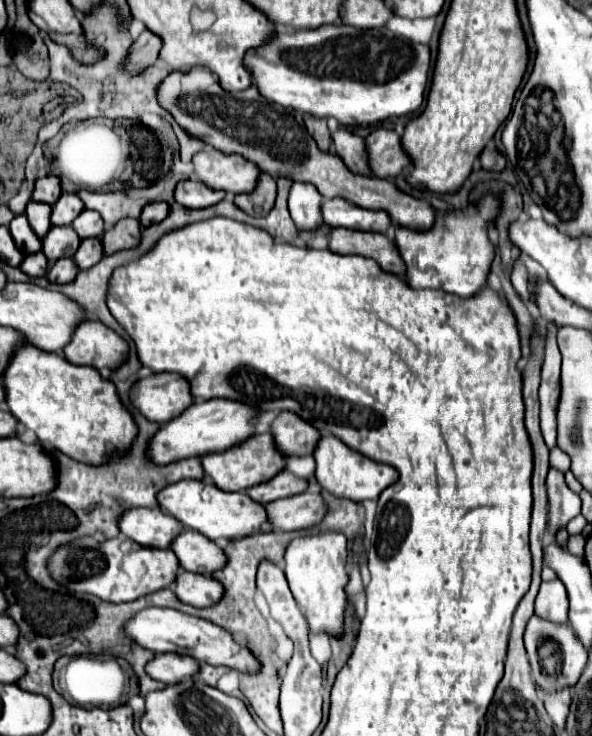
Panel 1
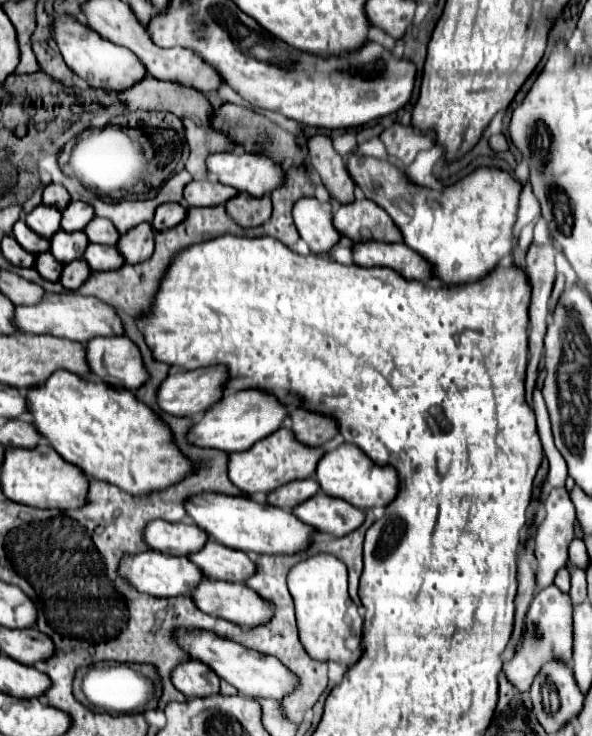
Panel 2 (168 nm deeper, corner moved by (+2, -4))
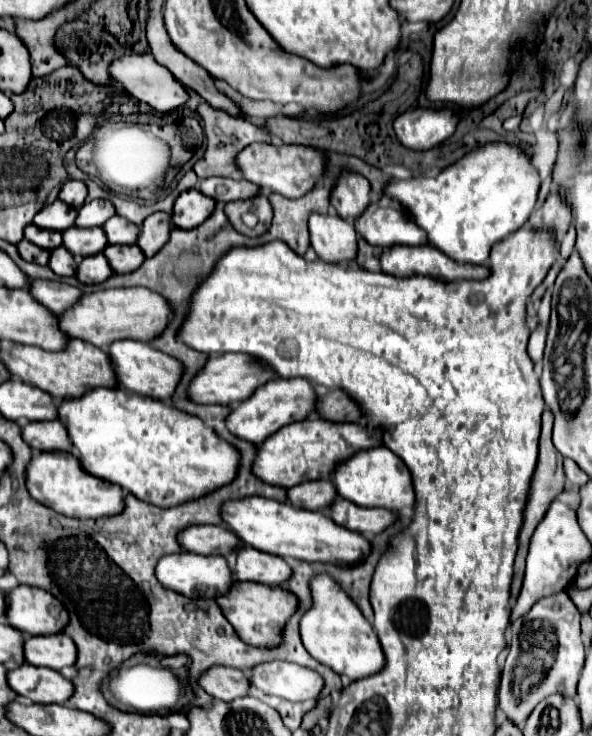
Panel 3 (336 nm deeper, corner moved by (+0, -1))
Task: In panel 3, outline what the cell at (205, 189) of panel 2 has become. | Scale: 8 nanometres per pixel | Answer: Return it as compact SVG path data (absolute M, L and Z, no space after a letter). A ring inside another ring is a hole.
M205 178L201 180L199 192L217 200L217 202L233 202L233 200L247 200L259 192L259 188L247 180L233 180L233 178Z

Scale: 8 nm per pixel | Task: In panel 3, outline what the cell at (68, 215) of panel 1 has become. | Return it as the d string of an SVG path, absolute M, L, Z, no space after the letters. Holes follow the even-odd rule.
M89 200L77 210L75 226L79 228L103 226L113 214L115 214L115 208L109 200Z

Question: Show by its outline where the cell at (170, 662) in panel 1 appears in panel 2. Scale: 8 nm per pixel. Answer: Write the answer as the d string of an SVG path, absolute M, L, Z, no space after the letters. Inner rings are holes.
M185 661L171 673L173 685L187 697L209 697L219 693L219 677L201 661Z

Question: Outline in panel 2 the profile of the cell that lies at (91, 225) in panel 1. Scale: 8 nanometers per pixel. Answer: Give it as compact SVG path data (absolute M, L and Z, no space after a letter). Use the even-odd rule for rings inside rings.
M95 217L85 227L85 233L91 243L101 243L101 245L117 245L117 241L121 237L119 231L115 229L115 225L109 223L109 219L101 219L101 217Z

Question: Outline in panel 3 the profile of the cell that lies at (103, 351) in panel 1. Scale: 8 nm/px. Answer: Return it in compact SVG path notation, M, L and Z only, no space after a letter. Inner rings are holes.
M137 340L113 342L109 346L109 358L111 358L119 386L123 386L135 394L143 394L143 396L161 400L161 402L167 402L171 398L171 394L181 378L181 372L183 372L181 364L175 358L171 358L163 352L157 352L147 342L137 342Z

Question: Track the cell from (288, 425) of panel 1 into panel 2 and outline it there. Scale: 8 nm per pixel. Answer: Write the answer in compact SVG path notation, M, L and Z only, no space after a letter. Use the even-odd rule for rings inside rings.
M295 409L289 417L291 417L291 429L295 437L301 443L311 447L323 447L339 433L339 427L331 417L325 417L313 411Z

